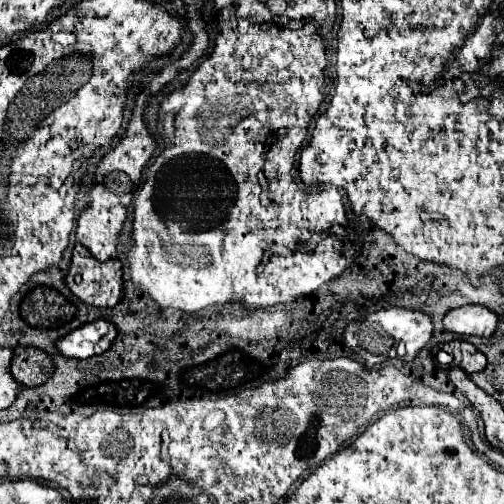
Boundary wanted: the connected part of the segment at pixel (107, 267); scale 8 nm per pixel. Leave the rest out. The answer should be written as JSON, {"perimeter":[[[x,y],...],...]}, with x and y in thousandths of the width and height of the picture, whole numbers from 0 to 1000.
{"perimeter":[[[153,482],[141,526],[129,542],[129,565],[173,605],[224,609],[244,585],[240,522],[232,514],[200,522],[185,514],[161,482]]]}

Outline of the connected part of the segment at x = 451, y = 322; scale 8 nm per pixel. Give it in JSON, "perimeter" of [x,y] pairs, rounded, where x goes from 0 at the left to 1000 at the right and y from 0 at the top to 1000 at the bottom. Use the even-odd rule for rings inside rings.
{"perimeter":[[[919,605],[895,613],[879,629],[887,657],[907,665],[954,665],[970,669],[986,653],[986,621],[970,617],[958,605]]]}

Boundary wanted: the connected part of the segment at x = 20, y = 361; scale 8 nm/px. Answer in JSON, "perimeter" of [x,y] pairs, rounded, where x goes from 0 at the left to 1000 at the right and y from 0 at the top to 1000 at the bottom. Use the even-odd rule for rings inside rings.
{"perimeter":[[[30,688],[22,744],[46,768],[85,764],[105,744],[105,716],[89,696],[69,688]]]}

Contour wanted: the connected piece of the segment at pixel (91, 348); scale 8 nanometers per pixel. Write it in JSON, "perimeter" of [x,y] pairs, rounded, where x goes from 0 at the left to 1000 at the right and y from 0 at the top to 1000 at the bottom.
{"perimeter":[[[192,633],[117,669],[109,688],[133,712],[177,712],[181,704],[200,704],[212,696],[228,669],[228,649],[208,633]]]}

